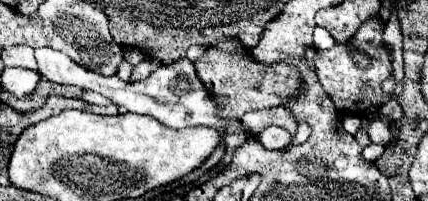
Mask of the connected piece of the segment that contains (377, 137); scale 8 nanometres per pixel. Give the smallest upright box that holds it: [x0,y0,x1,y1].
[367,117,391,145]

